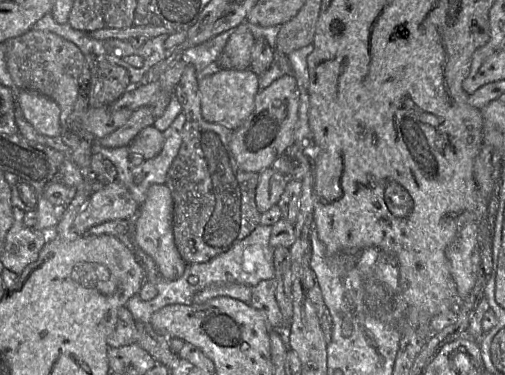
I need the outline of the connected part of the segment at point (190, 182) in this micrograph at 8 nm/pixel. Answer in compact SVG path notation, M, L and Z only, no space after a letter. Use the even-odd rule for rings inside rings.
M187 64L174 94L182 105L186 121L182 129L182 143L166 176L166 185L173 198L173 235L177 250L187 264L205 263L228 251L246 238L260 223L255 194L259 173L239 168L230 148L234 130L219 123L209 122L202 116L201 99L195 67Z

